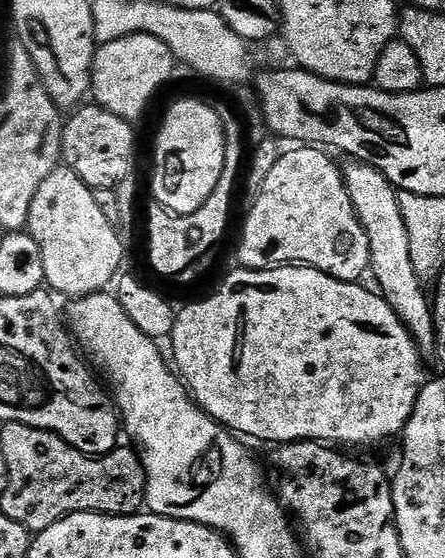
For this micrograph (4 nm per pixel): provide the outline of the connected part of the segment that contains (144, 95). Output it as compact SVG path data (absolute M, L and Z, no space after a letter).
M147 34L127 35L124 38L104 42L95 51L95 62L91 65L91 89L94 101L113 116L132 124L147 110L155 93L171 78L177 61L161 40Z

